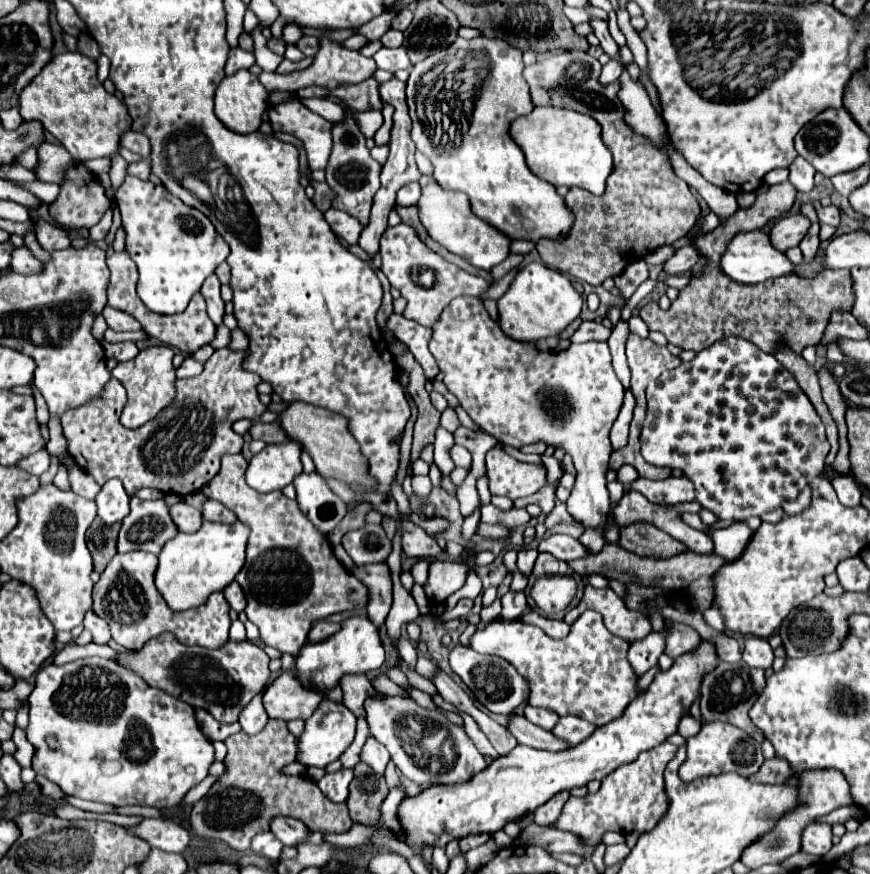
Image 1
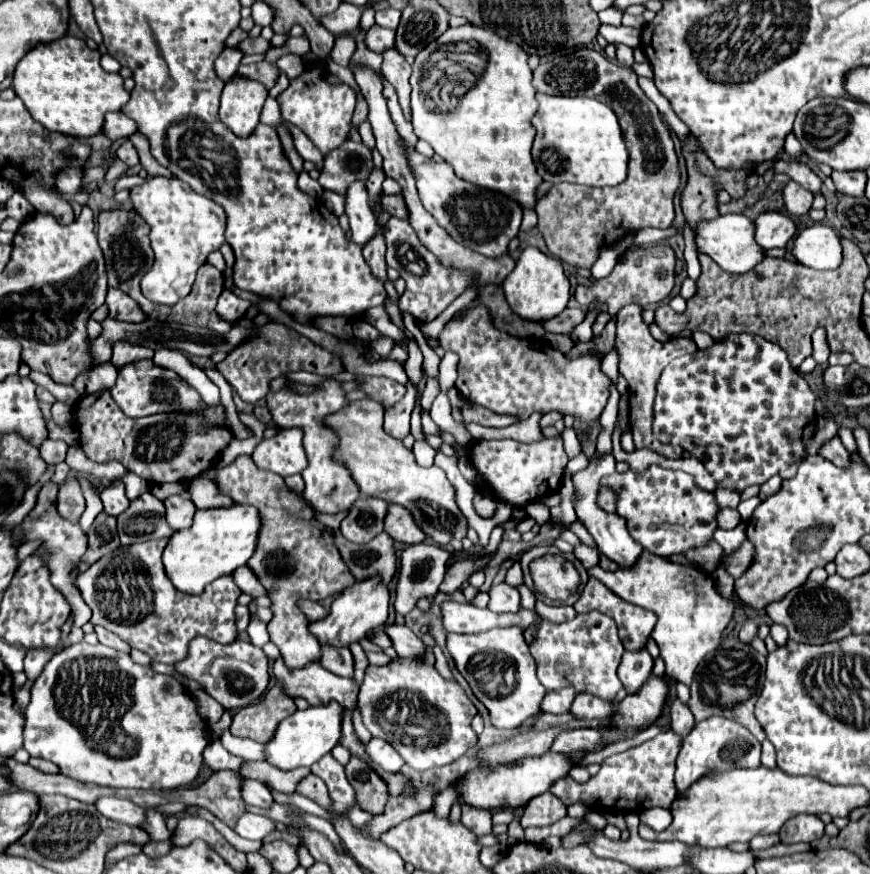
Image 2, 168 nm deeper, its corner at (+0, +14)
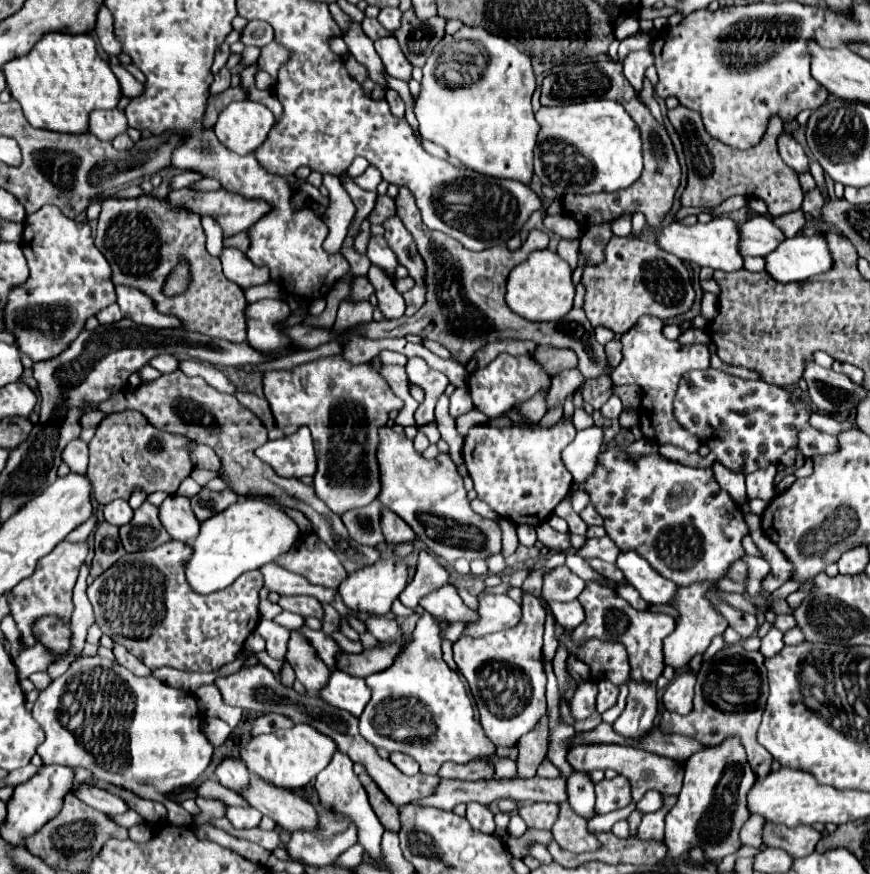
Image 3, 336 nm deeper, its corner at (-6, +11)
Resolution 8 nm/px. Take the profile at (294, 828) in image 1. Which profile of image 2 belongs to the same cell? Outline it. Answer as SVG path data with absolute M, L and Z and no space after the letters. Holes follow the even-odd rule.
M244 779L244 799L248 801L248 805L260 807L260 809L270 809L274 805L274 797L272 793L266 789L266 785L254 781L254 779Z

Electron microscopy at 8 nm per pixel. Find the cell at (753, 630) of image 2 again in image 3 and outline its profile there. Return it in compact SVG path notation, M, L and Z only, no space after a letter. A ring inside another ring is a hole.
M614 446L598 454L596 470L586 478L584 490L596 512L604 518L606 534L622 552L634 550L676 586L708 582L712 592L708 592L706 598L722 614L728 626L742 638L756 632L754 614L742 612L718 598L720 578L726 576L734 560L746 554L742 538L748 534L748 526L740 506L718 486L710 466L690 468L658 452L636 456Z

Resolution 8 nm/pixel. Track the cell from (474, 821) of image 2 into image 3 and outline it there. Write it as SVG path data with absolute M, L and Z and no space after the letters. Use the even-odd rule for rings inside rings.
M468 804L468 812L466 812L468 822L472 824L474 830L480 830L484 834L494 834L496 824L494 824L494 814L490 808L480 806L480 804Z

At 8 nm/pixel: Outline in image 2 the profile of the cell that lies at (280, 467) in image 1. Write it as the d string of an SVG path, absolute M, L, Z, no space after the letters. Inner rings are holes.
M296 427L280 429L272 439L262 439L256 445L252 459L258 469L278 473L280 477L302 473L308 465L302 447L302 431Z

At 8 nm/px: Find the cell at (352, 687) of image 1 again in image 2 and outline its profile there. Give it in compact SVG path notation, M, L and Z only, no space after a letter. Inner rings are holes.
M322 649L322 665L334 675L354 675L354 657L350 649Z

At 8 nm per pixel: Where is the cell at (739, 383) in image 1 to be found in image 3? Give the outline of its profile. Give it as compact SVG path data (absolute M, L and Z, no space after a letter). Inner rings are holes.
M708 368L688 372L682 378L674 414L686 430L710 446L720 464L750 474L770 462L778 462L786 450L796 448L796 434L808 422L810 404L802 400L790 402L786 390L764 380L742 380Z

